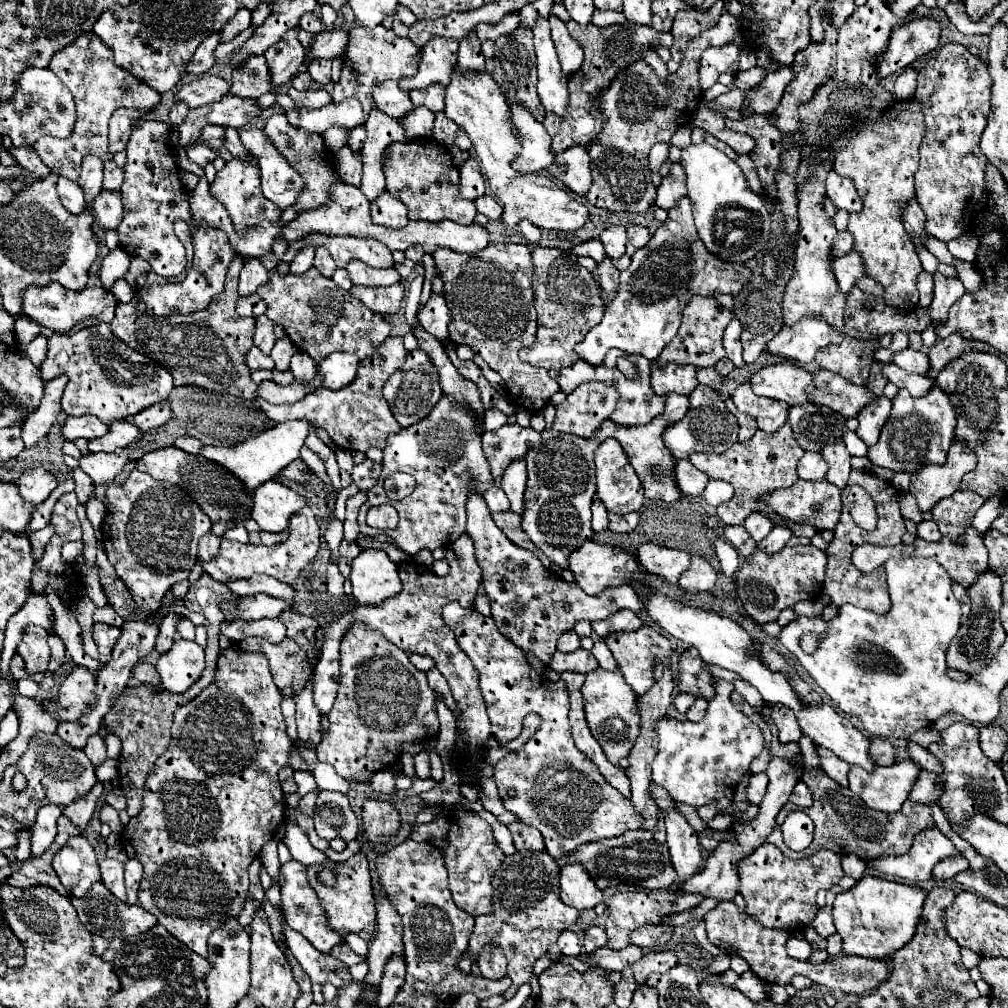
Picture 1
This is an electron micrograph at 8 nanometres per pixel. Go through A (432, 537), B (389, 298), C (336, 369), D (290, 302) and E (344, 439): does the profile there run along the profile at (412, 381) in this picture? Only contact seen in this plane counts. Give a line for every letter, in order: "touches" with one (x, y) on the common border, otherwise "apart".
A: touches (426, 415)
B: apart
C: apart
D: apart
E: touches (386, 398)

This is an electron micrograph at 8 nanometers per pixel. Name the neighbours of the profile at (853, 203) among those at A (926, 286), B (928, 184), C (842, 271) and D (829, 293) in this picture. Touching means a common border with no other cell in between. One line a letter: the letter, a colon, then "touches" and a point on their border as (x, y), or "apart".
A: apart
B: apart
C: apart
D: touches (825, 181)

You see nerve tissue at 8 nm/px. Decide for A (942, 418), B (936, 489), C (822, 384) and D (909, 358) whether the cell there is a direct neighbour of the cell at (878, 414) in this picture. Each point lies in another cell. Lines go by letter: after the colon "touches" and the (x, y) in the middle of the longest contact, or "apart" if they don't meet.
A: touches (883, 424)
B: apart
C: touches (865, 404)
D: apart

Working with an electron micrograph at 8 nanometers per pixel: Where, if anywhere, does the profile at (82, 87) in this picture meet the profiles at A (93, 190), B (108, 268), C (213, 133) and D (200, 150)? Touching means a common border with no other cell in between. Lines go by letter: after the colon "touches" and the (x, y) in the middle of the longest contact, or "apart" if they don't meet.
A: touches (82, 161)
B: apart
C: apart
D: apart

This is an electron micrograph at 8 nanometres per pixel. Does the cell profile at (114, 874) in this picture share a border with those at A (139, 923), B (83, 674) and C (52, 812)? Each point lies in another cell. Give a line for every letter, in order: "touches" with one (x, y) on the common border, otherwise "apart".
A: touches (111, 892)
B: apart
C: apart

